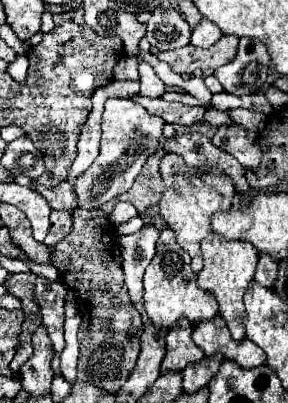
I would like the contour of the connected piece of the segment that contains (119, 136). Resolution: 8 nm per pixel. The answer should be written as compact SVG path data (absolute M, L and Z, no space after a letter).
M109 99L105 103L103 113L103 137L101 137L101 153L93 161L91 169L87 169L75 181L77 205L81 209L99 209L103 203L115 199L117 195L129 191L135 177L141 173L145 161L157 151L161 143L165 121L161 117L149 115L141 105L131 99Z

